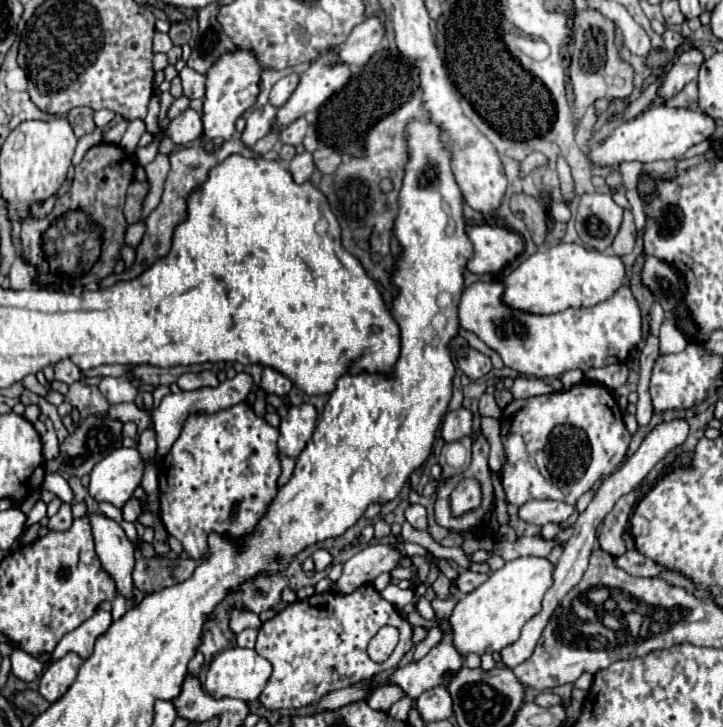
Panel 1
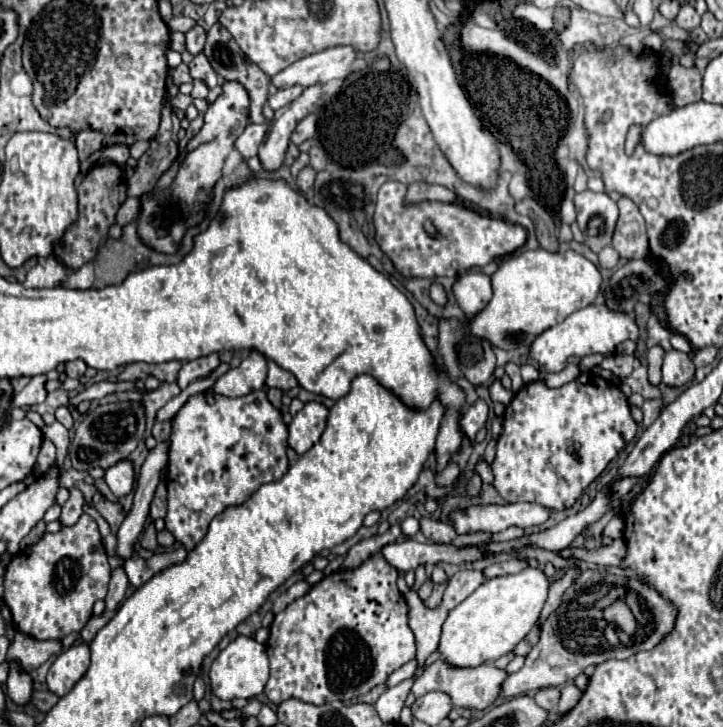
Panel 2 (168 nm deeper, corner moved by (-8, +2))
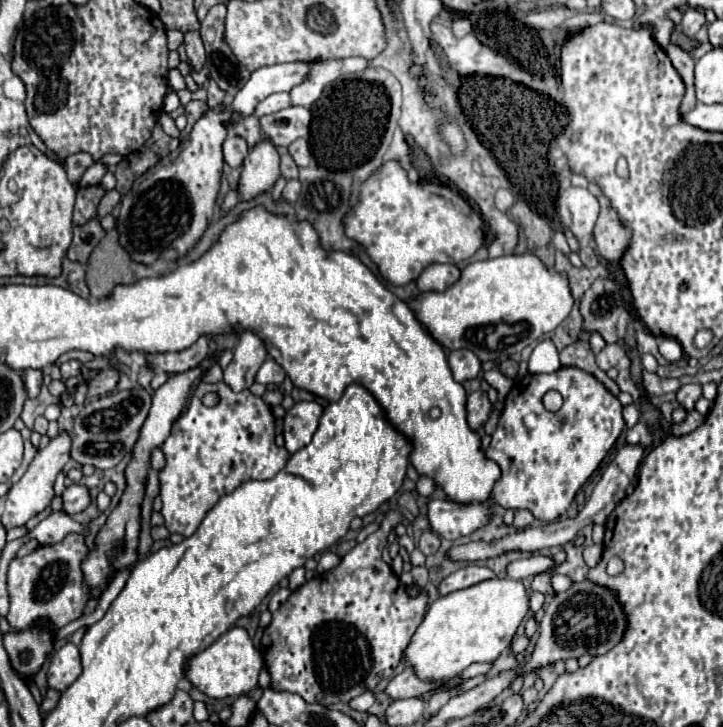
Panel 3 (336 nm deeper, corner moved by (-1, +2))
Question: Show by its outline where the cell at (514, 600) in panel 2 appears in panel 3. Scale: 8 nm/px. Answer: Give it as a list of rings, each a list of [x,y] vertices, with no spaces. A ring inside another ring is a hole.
[[[487,579],[473,587],[453,591],[445,597],[439,597],[427,611],[423,623],[415,631],[405,657],[413,665],[415,673],[421,679],[451,679],[459,673],[463,673],[473,663],[491,663],[495,661],[511,643],[511,639],[517,633],[517,627],[529,613],[529,593],[521,581],[515,579]]]

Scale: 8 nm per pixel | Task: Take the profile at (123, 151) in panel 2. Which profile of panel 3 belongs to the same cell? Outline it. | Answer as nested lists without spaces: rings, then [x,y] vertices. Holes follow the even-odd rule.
[[[95,161],[85,173],[83,173],[83,177],[81,177],[81,181],[79,181],[79,185],[81,187],[87,187],[87,185],[95,185],[95,183],[99,183],[101,179],[103,179],[103,175],[107,173],[107,165],[105,163],[101,163],[101,161]]]

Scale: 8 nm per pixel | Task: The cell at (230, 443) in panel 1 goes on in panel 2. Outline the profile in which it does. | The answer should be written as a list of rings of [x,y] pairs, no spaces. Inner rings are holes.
[[[260,389],[260,391],[252,391],[248,395],[242,395],[242,397],[224,397],[224,395],[214,395],[214,405],[208,405],[206,401],[206,393],[196,393],[192,395],[182,407],[180,411],[176,413],[176,417],[172,419],[172,437],[170,437],[170,445],[172,445],[172,451],[168,451],[168,475],[166,475],[167,485],[167,501],[168,501],[168,515],[166,515],[166,529],[190,551],[194,549],[202,537],[206,535],[208,531],[208,523],[218,515],[222,513],[226,507],[230,505],[240,505],[244,503],[260,485],[264,483],[272,483],[272,481],[278,481],[286,471],[288,471],[288,457],[287,457],[287,438],[288,427],[284,425],[282,417],[280,417],[280,411],[268,401],[266,397],[266,391]]]

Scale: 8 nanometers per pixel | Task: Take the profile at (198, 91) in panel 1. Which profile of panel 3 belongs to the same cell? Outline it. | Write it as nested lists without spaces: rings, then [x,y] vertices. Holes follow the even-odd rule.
[[[189,31],[185,33],[185,51],[187,51],[187,59],[189,65],[195,73],[199,73],[205,65],[205,49],[203,49],[203,41],[199,37],[199,31]]]

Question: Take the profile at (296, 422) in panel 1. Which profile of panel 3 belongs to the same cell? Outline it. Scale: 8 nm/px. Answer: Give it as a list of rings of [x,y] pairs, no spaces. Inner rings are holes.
[[[299,401],[287,411],[283,437],[285,437],[285,449],[289,453],[295,453],[307,443],[311,443],[311,437],[317,431],[321,413],[323,413],[323,407],[315,401]]]

